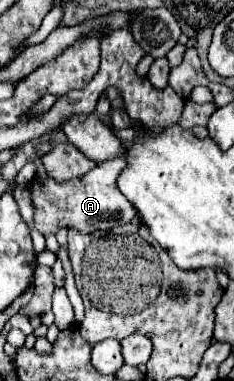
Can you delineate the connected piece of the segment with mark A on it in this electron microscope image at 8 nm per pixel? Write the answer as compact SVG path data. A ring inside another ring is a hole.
M121 157L107 159L99 163L95 169L91 169L91 173L85 173L85 177L81 179L75 177L65 183L57 183L49 175L41 177L39 173L35 173L29 187L33 209L35 209L35 215L33 215L35 229L43 237L47 237L47 235L55 235L59 229L75 229L79 233L93 233L93 231L105 231L105 229L113 229L117 225L129 223L137 213L133 205L123 197L123 193L115 189L115 181L123 167L125 167L125 161Z

